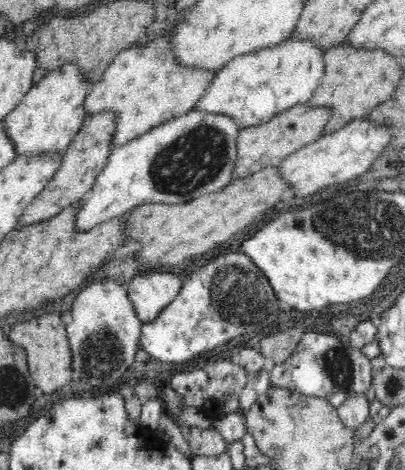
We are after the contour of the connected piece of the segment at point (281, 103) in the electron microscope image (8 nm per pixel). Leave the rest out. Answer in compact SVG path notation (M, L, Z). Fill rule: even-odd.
M293 34L276 45L238 54L219 70L195 108L232 116L241 128L269 122L273 116L312 98L325 75L325 51L311 37Z

